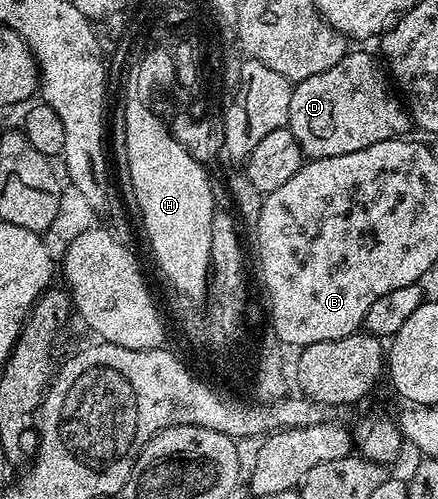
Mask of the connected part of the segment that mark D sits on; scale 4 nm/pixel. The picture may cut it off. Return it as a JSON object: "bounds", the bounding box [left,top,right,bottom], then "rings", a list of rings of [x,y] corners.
{"bounds":[287,51,411,160],"rings":[[[363,51],[348,52],[327,71],[309,76],[308,79],[298,81],[292,86],[287,128],[297,139],[304,156],[312,160],[348,154],[385,139],[404,136],[405,131],[411,127],[410,114],[392,90],[394,91],[392,82],[377,57],[375,59]]]}

